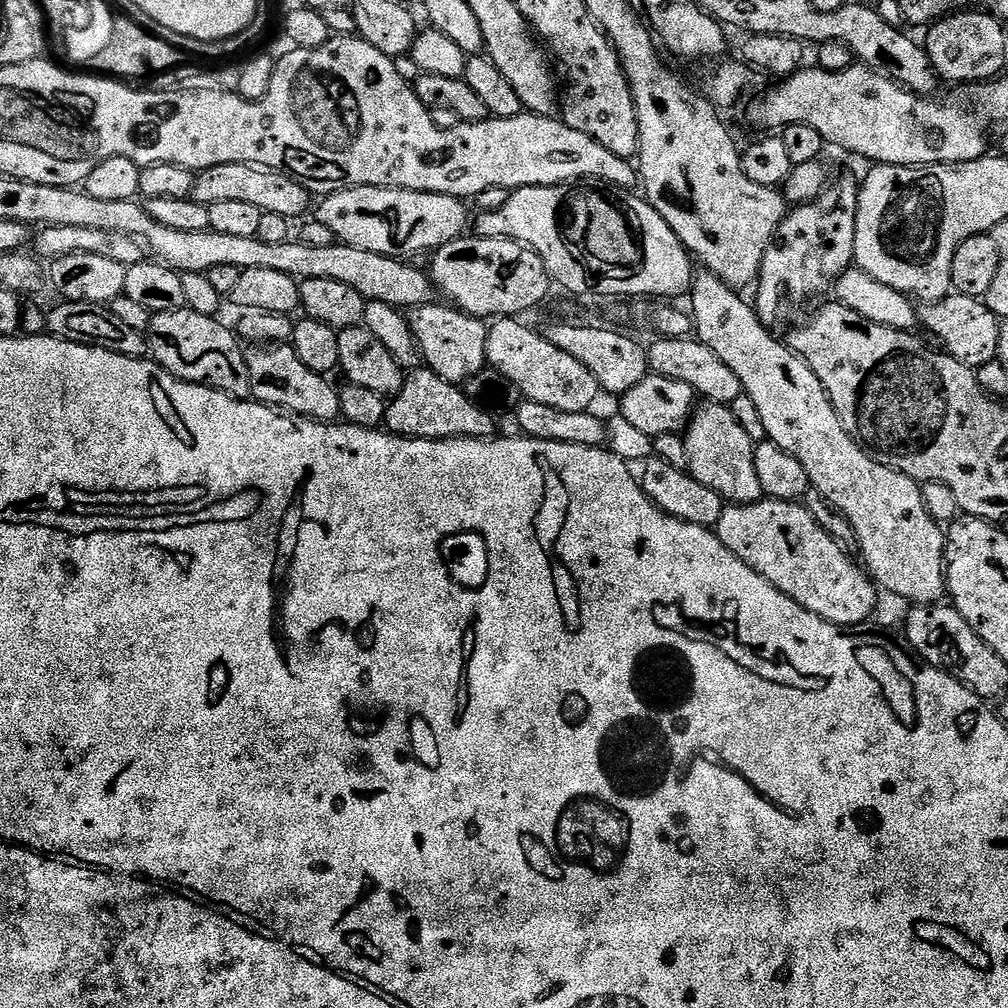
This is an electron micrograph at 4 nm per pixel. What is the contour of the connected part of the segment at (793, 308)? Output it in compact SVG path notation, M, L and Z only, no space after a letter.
M844 176L824 189L818 199L808 204L795 205L785 215L776 231L776 239L766 250L755 285L754 307L761 324L769 330L787 329L788 319L800 312L800 304L820 296L835 285L846 269L853 267L854 234L860 189L858 180Z

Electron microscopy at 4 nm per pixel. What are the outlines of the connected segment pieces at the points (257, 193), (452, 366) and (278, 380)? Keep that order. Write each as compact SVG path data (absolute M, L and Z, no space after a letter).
M222 162L222 166L210 166L197 171L195 177L190 199L199 204L250 202L250 206L258 206L260 212L282 214L289 218L302 215L308 208L308 189L295 176L281 172L279 168L254 162Z
M433 302L411 309L407 313L407 318L408 325L411 326L417 342L420 343L423 363L442 378L446 378L446 382L464 386L478 373L484 371L488 364L486 338L489 325L481 317L466 314L455 306Z
M269 343L247 349L252 396L261 404L271 404L310 420L332 422L340 416L340 393L328 385L327 375L307 368L291 343Z

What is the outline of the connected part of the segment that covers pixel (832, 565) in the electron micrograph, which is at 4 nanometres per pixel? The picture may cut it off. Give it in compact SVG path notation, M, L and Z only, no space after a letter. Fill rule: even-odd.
M762 498L753 504L729 503L722 518L714 526L716 537L742 562L746 562L762 578L766 578L782 594L798 602L806 610L818 614L826 622L841 626L855 626L873 619L877 585L859 563L848 557L849 549L832 537L811 516L803 503L794 500L769 500Z

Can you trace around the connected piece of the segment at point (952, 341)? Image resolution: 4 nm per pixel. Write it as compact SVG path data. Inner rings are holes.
M949 294L946 298L928 302L919 309L918 320L928 332L940 339L939 347L965 366L979 370L997 359L998 338L1002 331L1002 321L984 304L983 299L974 296Z

